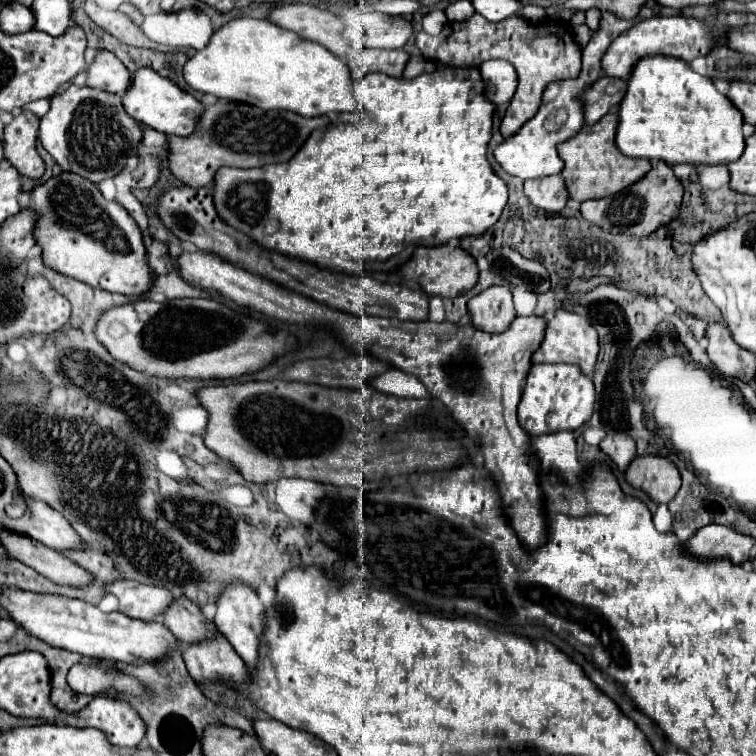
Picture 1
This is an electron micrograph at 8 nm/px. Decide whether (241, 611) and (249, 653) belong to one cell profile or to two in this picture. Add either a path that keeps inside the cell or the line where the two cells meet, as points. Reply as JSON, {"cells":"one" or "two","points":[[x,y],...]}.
{"cells":"one","points":[[243,631]]}

